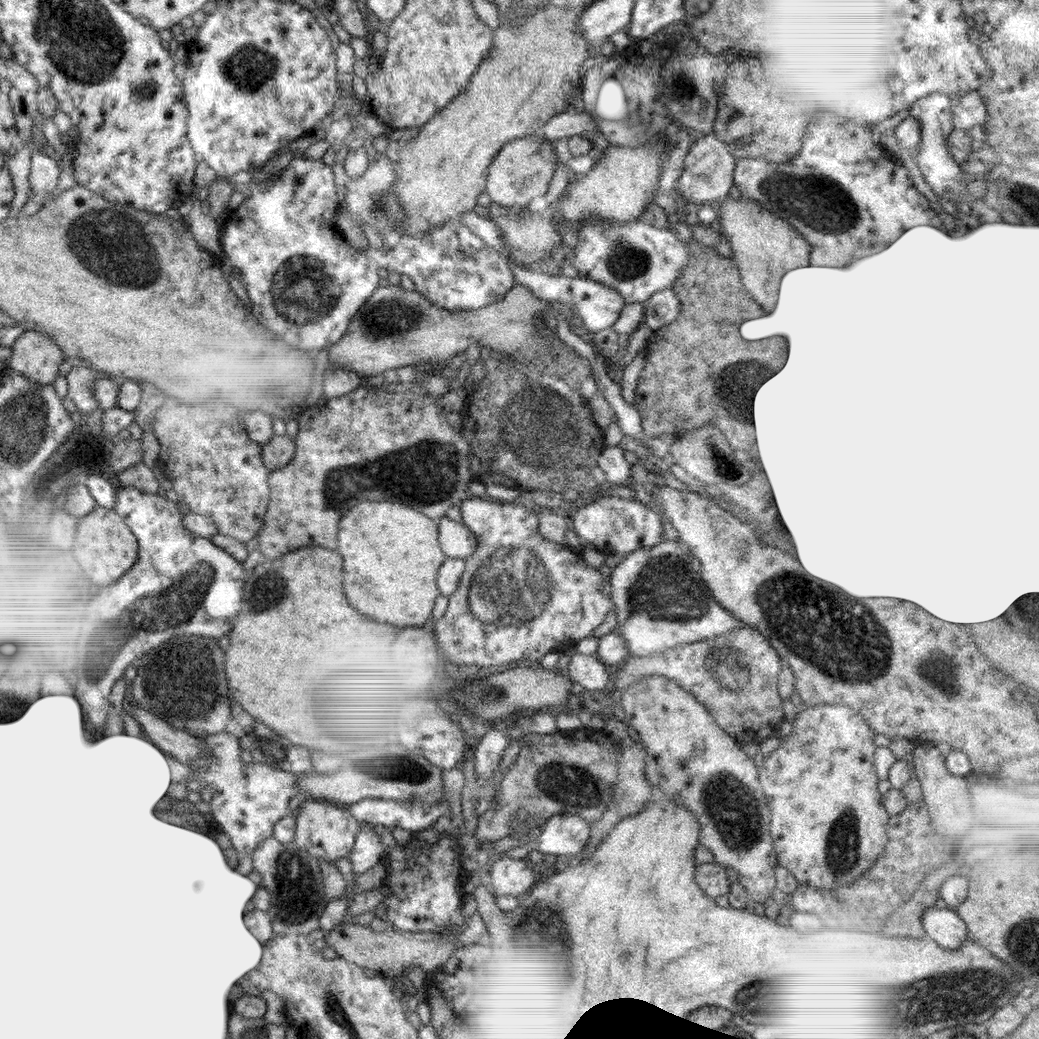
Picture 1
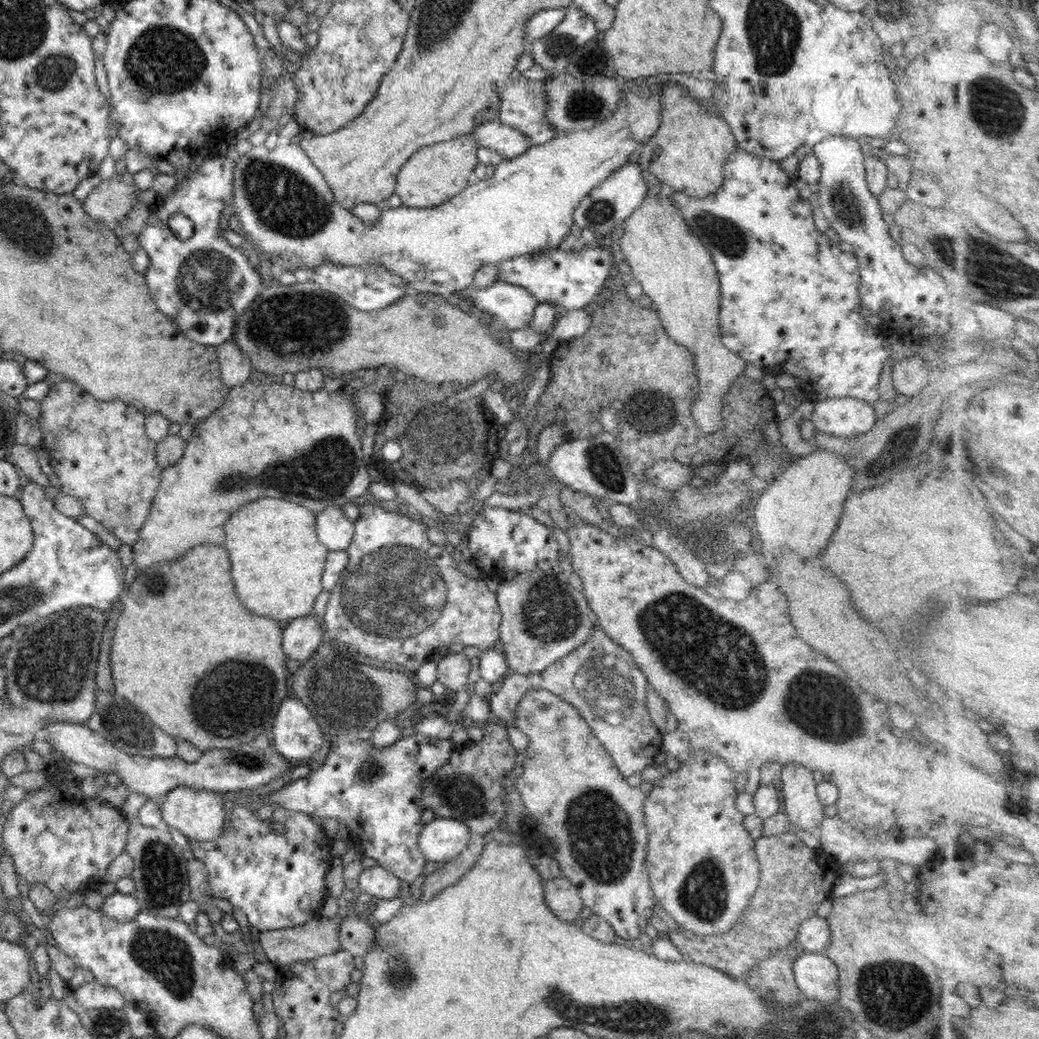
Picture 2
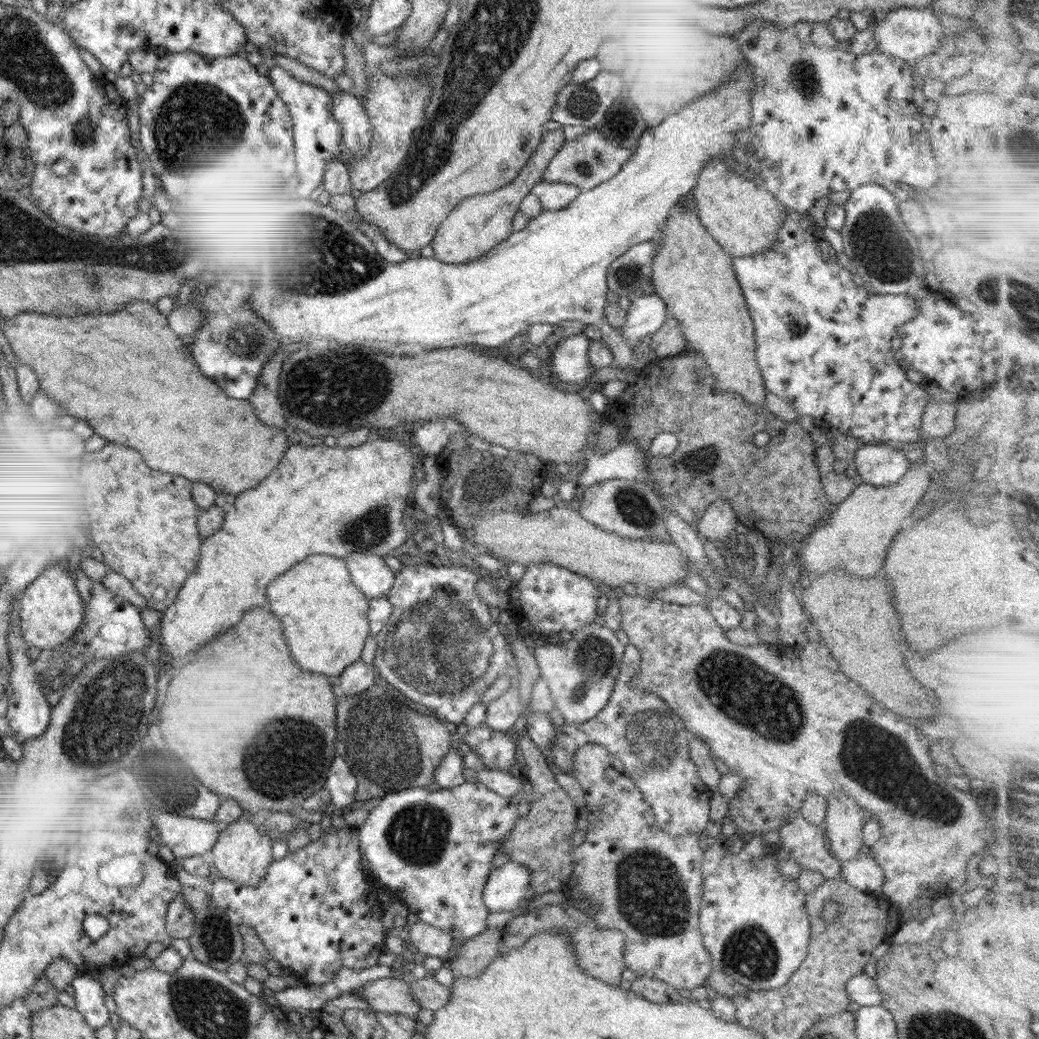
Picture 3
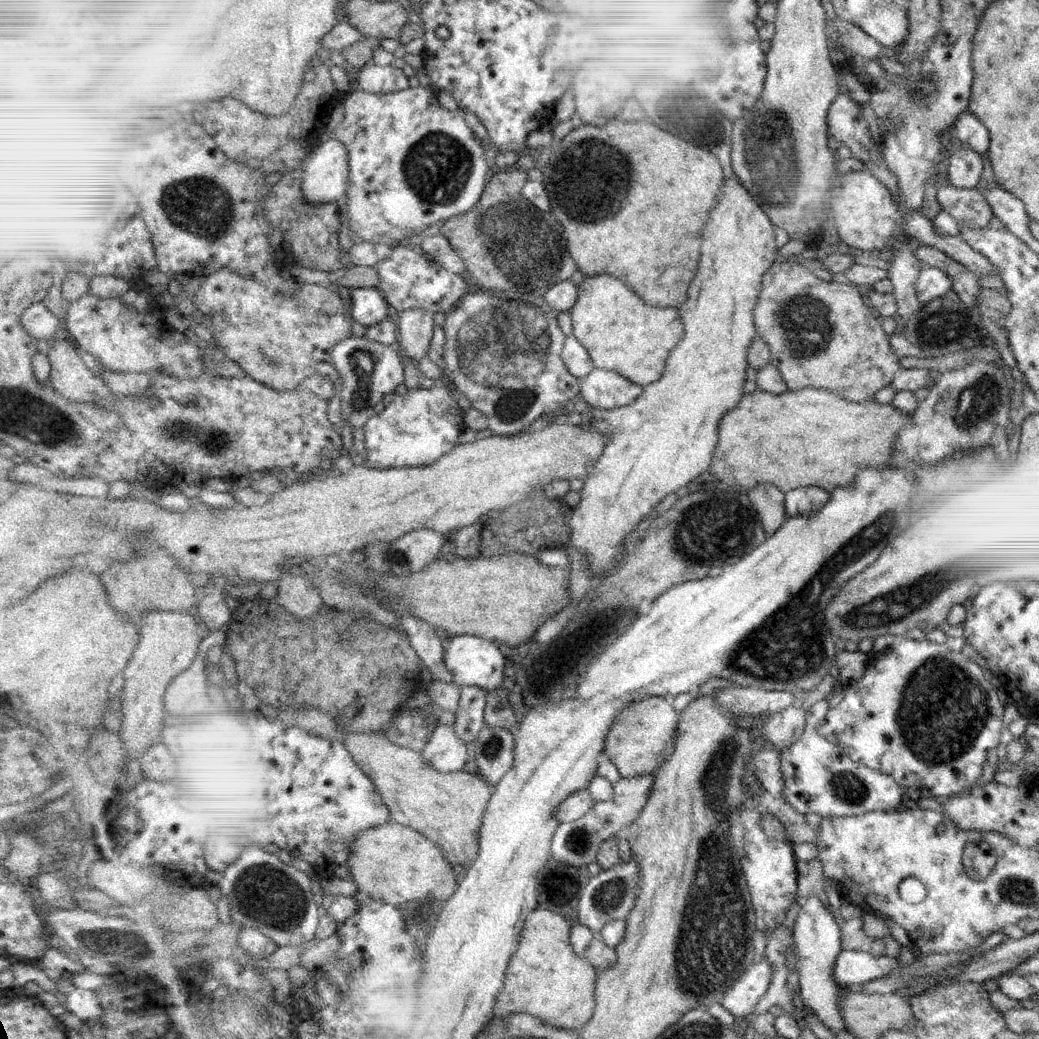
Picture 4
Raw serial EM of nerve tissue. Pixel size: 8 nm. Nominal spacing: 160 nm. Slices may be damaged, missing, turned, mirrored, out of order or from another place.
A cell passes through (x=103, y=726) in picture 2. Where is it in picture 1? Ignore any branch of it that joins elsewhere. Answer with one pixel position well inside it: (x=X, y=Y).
(x=266, y=747)

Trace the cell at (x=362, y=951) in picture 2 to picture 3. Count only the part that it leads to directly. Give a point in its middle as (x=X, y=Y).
(x=430, y=995)

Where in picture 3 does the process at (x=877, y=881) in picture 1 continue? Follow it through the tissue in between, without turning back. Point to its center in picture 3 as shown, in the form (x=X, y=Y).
(x=838, y=950)

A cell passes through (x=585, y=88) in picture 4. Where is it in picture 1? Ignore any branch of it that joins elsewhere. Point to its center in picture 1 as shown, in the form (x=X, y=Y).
(x=327, y=833)

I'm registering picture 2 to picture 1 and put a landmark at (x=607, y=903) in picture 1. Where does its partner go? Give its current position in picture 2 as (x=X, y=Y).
(x=473, y=913)

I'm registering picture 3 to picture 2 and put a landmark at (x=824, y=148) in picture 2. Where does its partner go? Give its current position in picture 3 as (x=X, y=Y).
(x=864, y=194)

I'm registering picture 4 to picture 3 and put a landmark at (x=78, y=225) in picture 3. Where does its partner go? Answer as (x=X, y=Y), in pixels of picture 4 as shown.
(x=1004, y=582)

